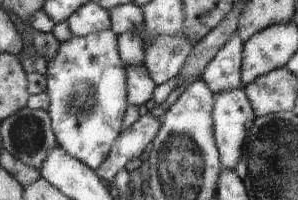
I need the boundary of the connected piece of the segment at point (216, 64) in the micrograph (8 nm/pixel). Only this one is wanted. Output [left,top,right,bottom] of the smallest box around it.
[201,35,245,94]

